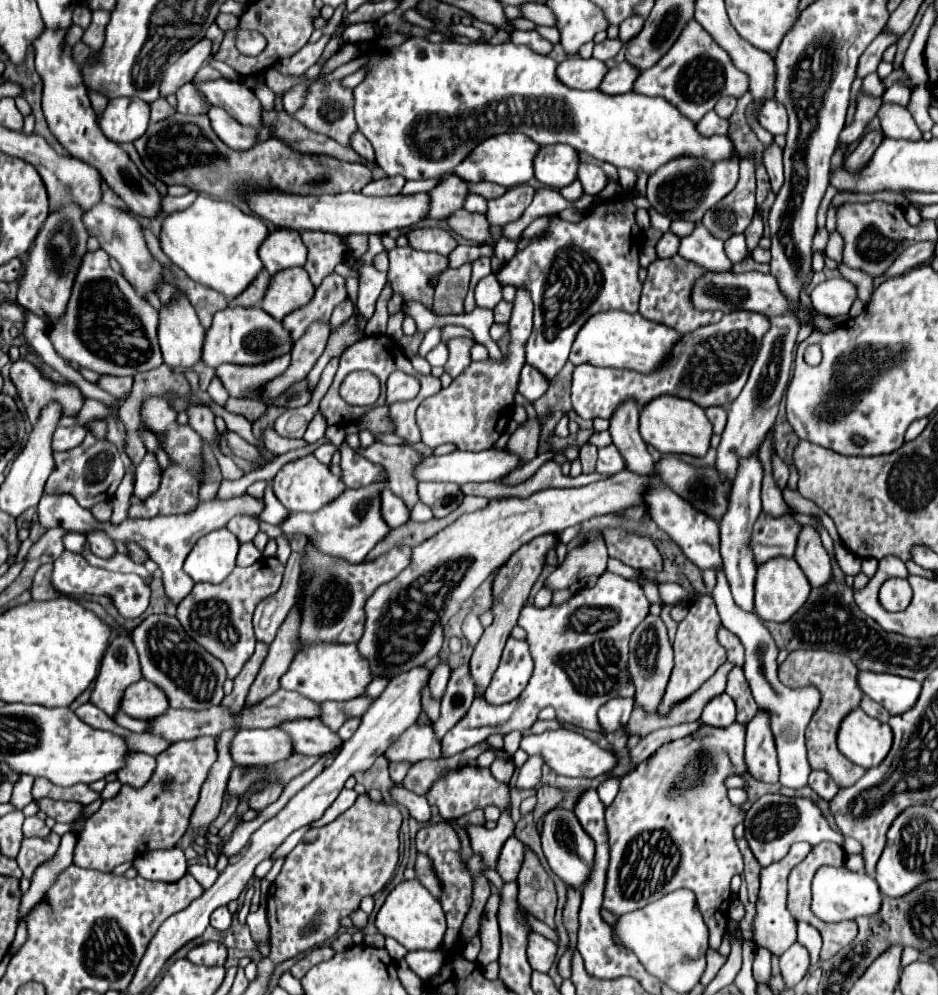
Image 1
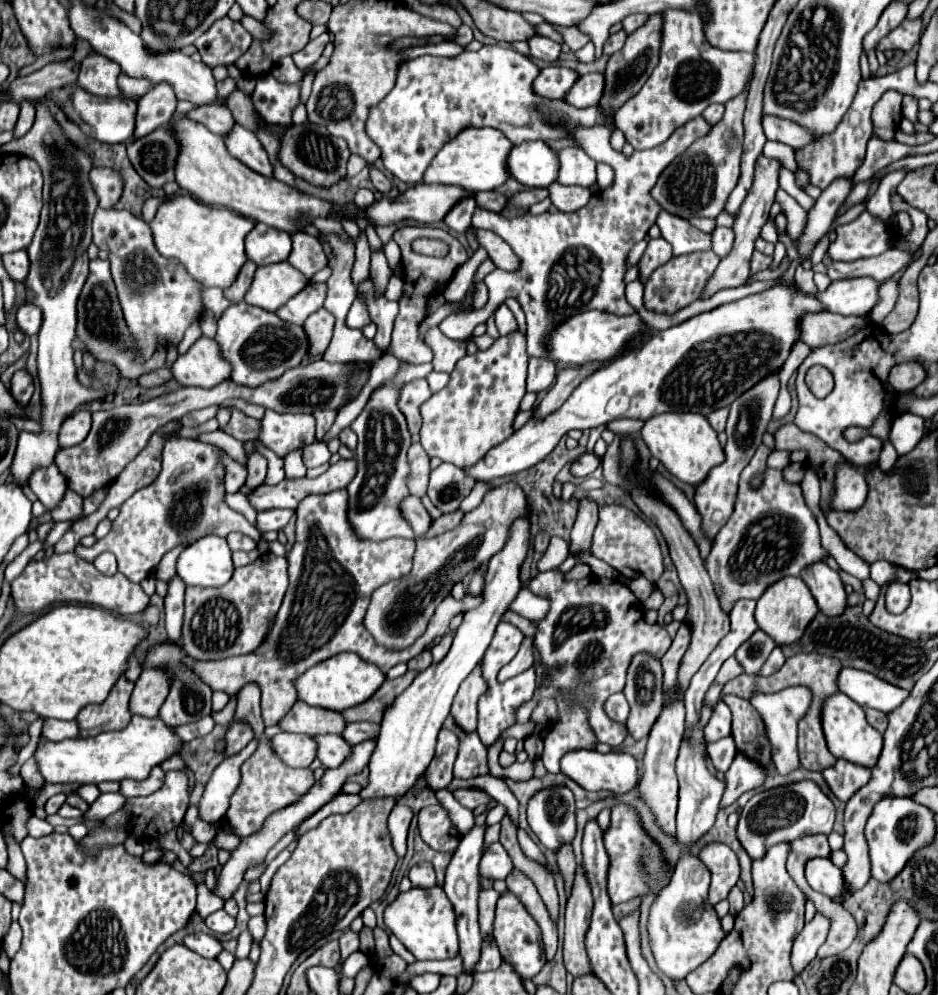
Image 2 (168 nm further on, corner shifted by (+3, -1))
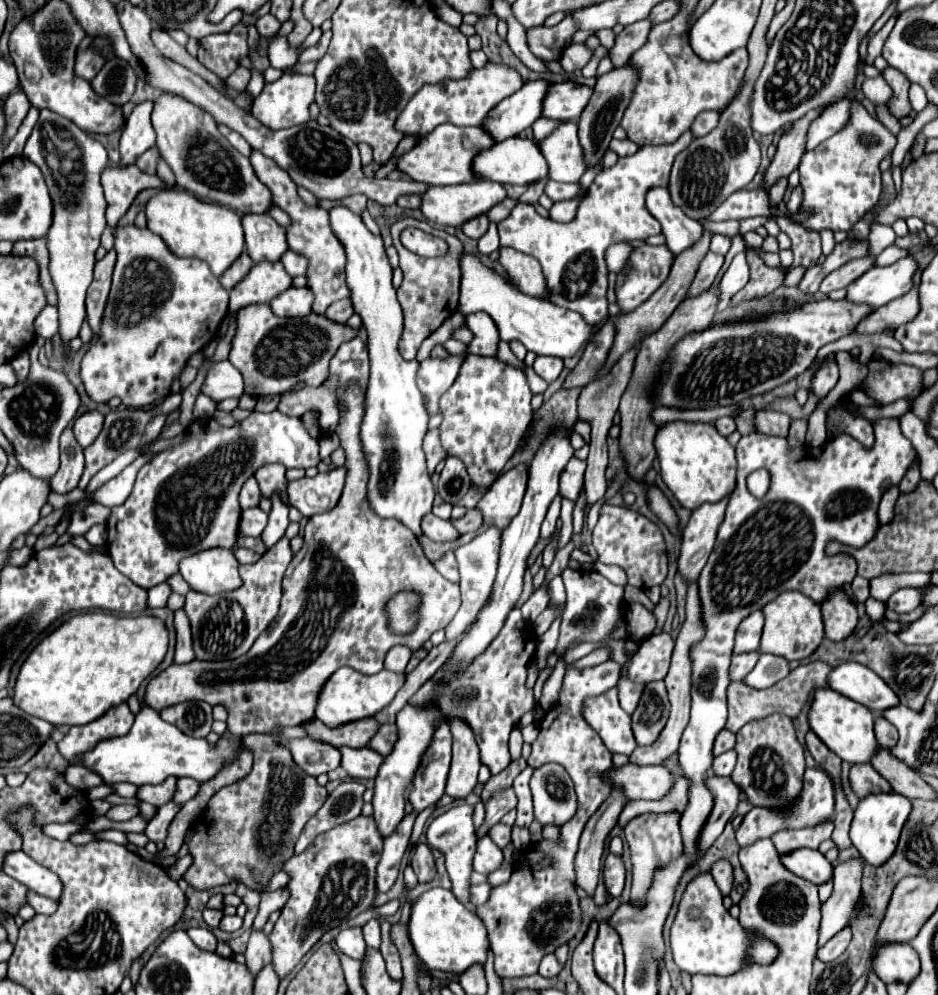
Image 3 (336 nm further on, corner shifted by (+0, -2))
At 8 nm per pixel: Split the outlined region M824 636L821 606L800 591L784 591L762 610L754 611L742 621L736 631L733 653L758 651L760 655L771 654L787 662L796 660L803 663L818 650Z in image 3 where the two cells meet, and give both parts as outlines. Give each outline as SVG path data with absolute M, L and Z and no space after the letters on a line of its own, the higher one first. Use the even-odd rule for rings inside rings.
M784 591L762 607L764 627L758 653L782 657L787 662L805 662L823 642L825 636L821 606L800 591Z
M762 610L754 611L748 615L736 631L734 655L758 651L763 627L764 613Z

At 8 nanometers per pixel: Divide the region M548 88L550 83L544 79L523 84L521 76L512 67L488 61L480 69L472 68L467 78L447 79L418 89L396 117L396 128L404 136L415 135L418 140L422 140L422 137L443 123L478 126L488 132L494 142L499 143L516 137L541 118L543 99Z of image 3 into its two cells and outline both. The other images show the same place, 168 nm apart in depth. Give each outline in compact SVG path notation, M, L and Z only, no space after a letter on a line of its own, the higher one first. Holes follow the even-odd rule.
M488 61L482 68L472 68L467 78L462 80L447 79L437 84L425 85L415 92L407 106L396 117L396 128L404 136L415 135L418 140L426 137L435 127L443 123L458 126L481 126L491 110L503 99L522 88L523 80L512 67Z
M544 79L528 81L495 105L479 128L488 132L497 143L516 137L541 118L543 99L548 88L550 83Z

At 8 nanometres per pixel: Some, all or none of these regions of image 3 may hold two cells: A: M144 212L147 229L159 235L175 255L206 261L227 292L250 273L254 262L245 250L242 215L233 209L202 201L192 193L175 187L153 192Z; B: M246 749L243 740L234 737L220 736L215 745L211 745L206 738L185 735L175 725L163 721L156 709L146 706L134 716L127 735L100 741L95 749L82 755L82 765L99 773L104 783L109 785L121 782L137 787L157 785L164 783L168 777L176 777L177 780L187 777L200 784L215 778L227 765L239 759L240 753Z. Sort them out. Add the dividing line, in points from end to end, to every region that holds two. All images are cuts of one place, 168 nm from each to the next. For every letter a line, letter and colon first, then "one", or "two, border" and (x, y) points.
A: two, border (244, 249), (231, 264), (218, 277)
B: one

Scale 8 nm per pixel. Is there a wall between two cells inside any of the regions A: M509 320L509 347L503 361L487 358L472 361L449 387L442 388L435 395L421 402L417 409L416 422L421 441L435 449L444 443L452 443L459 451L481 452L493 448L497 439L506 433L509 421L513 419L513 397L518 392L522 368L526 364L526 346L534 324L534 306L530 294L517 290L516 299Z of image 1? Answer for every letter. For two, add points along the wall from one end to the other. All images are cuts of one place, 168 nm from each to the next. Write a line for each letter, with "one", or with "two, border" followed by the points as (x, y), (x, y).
A: one

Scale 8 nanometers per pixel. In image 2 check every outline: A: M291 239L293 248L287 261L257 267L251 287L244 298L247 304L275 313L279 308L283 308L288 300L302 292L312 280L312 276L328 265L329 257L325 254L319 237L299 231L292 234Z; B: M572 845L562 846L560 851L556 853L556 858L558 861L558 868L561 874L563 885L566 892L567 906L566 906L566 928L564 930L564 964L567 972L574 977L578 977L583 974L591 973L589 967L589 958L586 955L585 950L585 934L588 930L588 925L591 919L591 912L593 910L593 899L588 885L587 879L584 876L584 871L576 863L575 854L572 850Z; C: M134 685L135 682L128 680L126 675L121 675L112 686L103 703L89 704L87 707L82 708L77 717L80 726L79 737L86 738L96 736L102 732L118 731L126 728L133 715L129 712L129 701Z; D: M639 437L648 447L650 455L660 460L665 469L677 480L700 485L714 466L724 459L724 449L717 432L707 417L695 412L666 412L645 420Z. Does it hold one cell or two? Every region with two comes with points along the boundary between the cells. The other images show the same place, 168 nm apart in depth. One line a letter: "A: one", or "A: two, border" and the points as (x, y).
A: two, border (286, 261), (298, 270), (309, 280)
B: two, border (578, 866), (575, 870), (574, 881), (568, 899)
C: one
D: one

